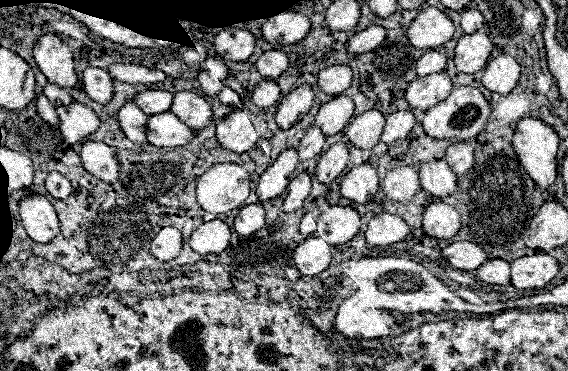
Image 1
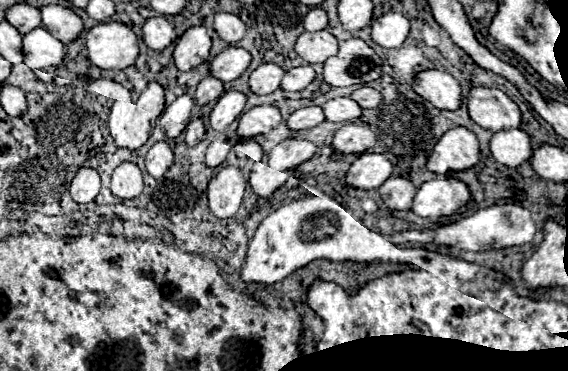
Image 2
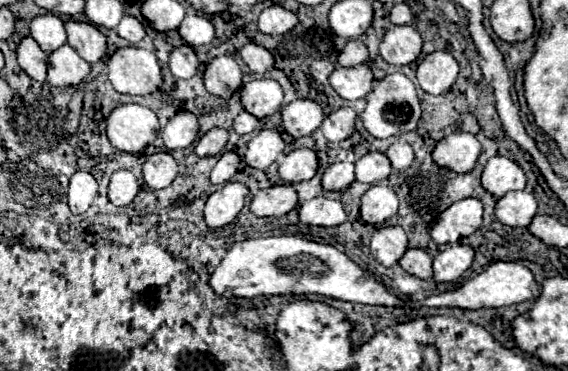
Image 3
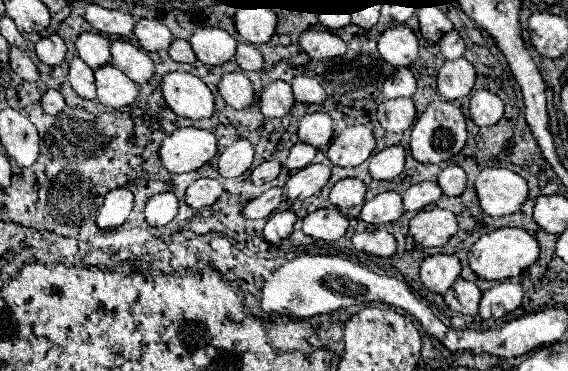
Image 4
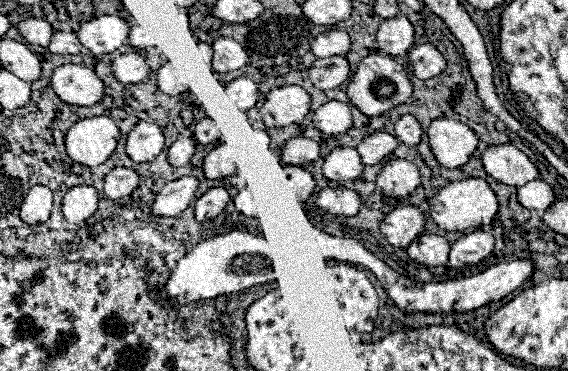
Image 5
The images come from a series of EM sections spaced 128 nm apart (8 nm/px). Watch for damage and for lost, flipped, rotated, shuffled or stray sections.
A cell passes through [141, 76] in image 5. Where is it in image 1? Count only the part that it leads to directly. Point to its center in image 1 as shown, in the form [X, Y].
[265, 94]

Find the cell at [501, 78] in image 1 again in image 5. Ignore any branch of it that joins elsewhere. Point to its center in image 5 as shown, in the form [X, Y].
[427, 61]

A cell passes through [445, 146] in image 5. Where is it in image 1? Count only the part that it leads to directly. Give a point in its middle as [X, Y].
[537, 146]

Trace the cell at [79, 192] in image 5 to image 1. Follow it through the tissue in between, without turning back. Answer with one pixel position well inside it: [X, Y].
[212, 238]

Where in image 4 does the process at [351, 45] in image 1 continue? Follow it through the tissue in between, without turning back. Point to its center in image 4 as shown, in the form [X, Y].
[320, 45]

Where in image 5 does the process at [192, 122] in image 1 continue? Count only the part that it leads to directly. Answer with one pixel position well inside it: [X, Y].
[16, 57]

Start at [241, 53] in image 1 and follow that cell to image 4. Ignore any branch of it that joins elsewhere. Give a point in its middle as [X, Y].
[212, 47]

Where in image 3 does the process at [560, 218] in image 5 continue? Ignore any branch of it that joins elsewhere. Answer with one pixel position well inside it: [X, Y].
[547, 228]

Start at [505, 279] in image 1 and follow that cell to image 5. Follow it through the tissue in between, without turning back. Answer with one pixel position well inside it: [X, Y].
[430, 250]

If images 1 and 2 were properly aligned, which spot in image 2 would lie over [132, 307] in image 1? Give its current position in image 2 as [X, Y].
[53, 246]

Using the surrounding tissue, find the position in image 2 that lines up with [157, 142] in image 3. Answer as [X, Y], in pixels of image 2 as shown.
[149, 133]

